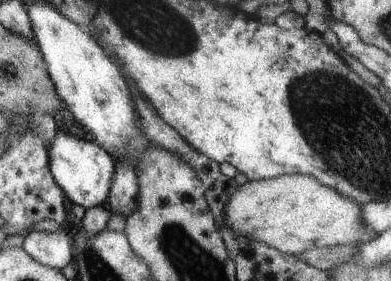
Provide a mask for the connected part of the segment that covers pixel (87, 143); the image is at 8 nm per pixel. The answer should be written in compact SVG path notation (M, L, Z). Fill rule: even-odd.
M58 131L47 148L49 169L55 183L74 204L85 209L106 204L109 188L114 176L115 160L105 148L89 137L76 138L64 131Z

